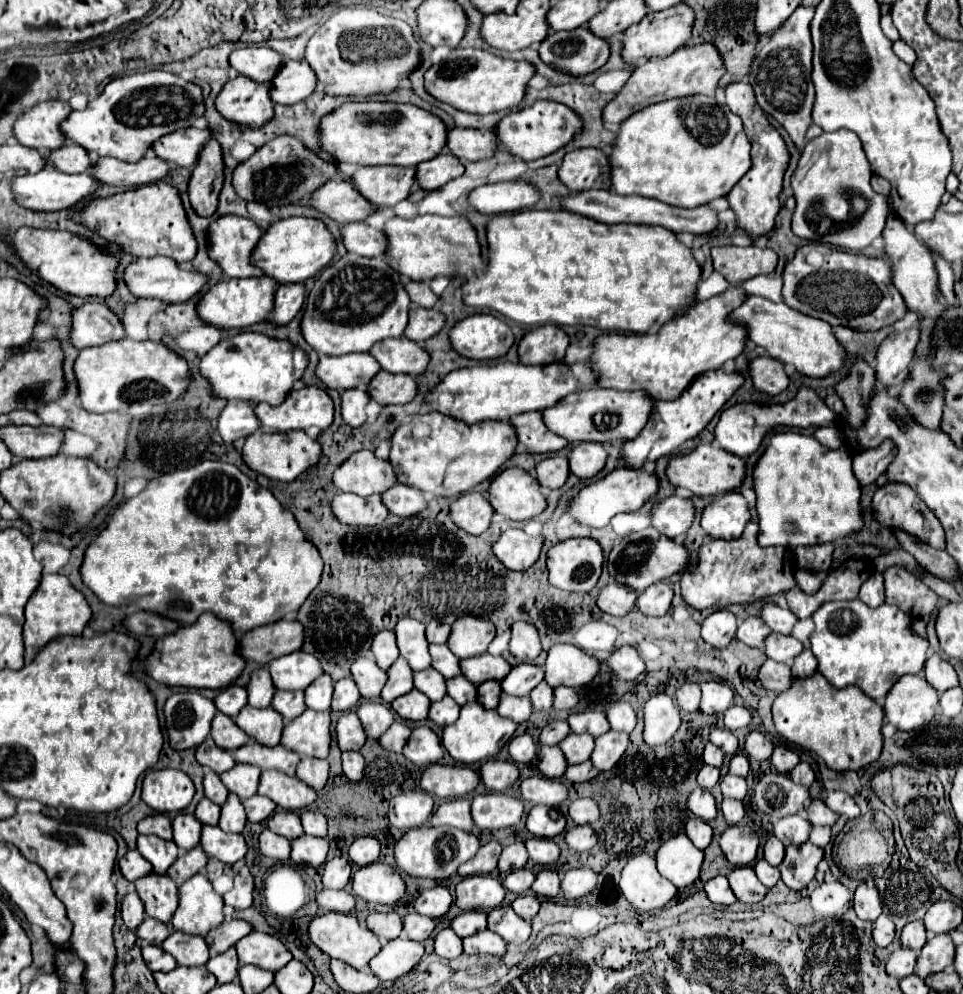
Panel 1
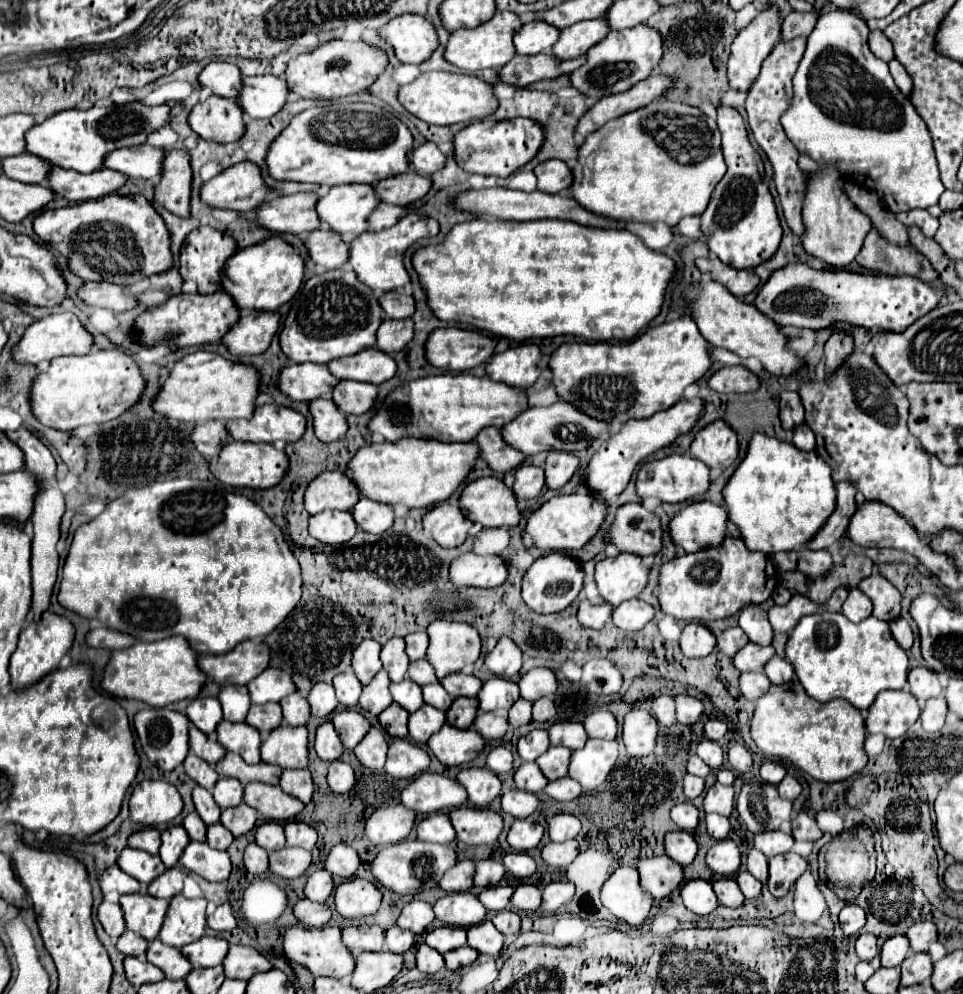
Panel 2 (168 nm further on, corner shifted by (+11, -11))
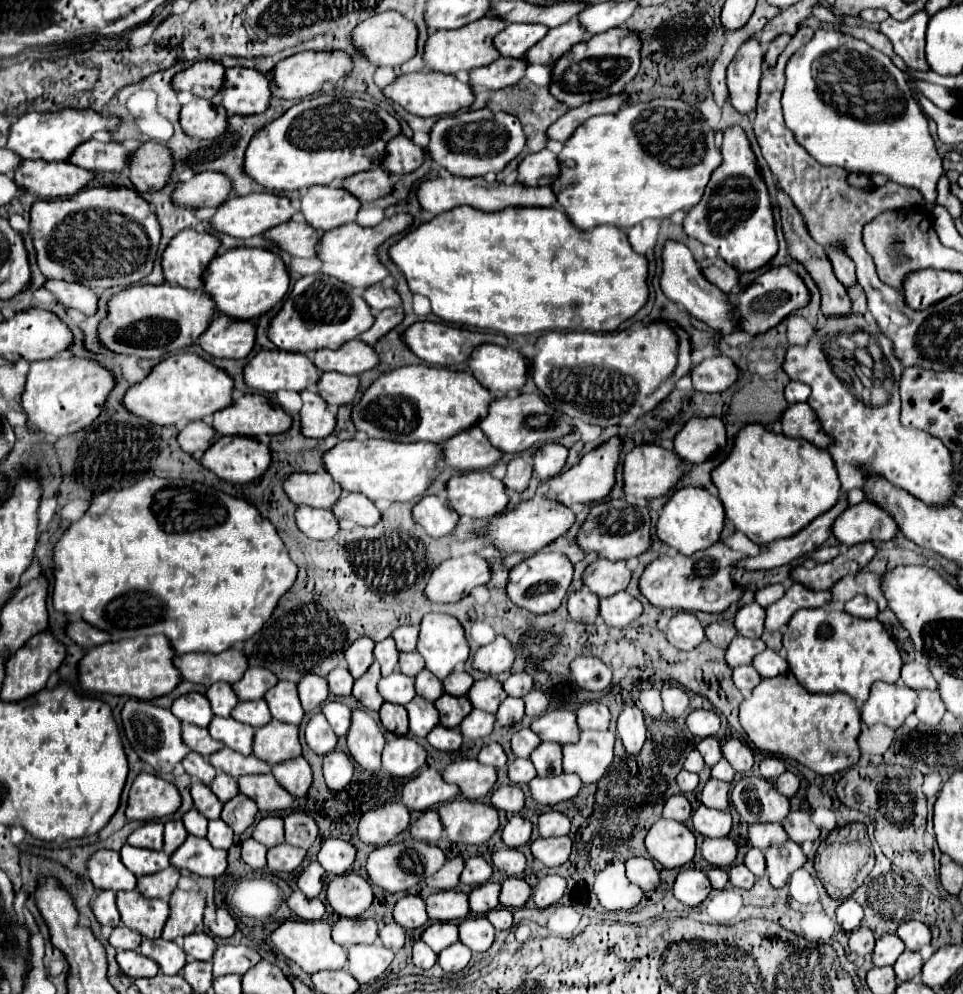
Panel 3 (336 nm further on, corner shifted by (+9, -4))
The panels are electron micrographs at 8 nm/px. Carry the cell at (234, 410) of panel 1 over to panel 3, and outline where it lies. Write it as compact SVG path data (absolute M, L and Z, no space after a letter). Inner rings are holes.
M194 420L194 422L188 422L180 434L178 434L178 442L180 442L180 448L192 456L200 456L204 454L212 442L216 440L216 430L212 430L214 426L210 426L208 422L204 420Z

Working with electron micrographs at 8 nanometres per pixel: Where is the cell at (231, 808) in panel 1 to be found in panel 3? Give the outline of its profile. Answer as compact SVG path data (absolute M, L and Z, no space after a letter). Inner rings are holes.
M212 820L212 822L208 822L208 836L206 838L214 848L228 850L232 846L234 832L224 820Z

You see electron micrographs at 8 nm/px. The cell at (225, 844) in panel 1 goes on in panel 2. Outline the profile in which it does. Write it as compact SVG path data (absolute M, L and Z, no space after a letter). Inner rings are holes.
M190 841L178 863L206 881L226 881L230 875L230 855L212 849L208 843Z

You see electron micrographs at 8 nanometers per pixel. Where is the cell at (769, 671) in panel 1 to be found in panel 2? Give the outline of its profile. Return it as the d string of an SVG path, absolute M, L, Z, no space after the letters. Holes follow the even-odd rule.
M742 673L740 675L740 691L748 701L756 701L762 693L770 689L770 679L764 673Z

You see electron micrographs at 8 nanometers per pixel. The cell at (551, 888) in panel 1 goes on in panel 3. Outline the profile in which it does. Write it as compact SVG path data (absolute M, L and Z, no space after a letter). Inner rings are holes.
M506 878L500 892L500 904L506 908L522 908L532 896L532 888L522 878Z

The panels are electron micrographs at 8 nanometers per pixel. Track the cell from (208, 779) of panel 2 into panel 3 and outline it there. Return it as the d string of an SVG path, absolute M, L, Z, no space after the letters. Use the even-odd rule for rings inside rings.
M190 752L190 754L182 760L182 764L184 764L184 770L186 770L190 776L198 778L198 780L204 782L204 784L210 784L210 782L214 780L214 776L216 776L214 766L212 766L204 756L200 756L198 752Z

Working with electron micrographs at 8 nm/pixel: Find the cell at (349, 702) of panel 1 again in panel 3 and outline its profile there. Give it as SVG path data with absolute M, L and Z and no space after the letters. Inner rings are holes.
M306 674L302 682L298 684L298 696L302 702L302 708L306 712L316 710L322 702L328 700L330 690L328 690L328 680L316 674Z

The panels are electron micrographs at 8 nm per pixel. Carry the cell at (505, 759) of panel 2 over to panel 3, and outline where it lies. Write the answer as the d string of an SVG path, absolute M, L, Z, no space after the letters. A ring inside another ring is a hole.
M492 742L492 744L486 744L480 754L478 754L478 760L482 764L488 764L488 766L494 766L494 768L500 768L506 764L506 752L504 748L498 744L498 742Z

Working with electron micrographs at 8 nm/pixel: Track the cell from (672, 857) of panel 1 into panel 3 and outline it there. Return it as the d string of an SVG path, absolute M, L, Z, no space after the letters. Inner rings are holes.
M630 858L626 862L626 876L644 892L650 892L660 884L660 872L650 858Z

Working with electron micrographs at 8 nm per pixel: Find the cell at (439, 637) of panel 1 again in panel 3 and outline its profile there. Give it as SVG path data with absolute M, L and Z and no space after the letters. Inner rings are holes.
M400 626L392 632L392 638L396 640L396 646L400 652L414 652L418 644L420 630L416 626Z

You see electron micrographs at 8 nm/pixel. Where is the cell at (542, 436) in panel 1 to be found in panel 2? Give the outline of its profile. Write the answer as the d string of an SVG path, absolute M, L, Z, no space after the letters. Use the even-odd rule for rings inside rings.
M496 427L482 429L474 441L478 445L478 459L484 461L488 469L496 473L506 473L510 469L516 469L524 461L522 453L504 443Z

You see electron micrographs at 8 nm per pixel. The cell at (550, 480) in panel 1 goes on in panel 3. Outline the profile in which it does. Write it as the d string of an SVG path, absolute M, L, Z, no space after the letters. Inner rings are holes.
M514 458L510 460L508 464L508 472L506 472L506 478L504 478L504 484L510 492L524 492L528 488L528 482L530 482L530 476L532 476L532 462L526 460L526 458Z

